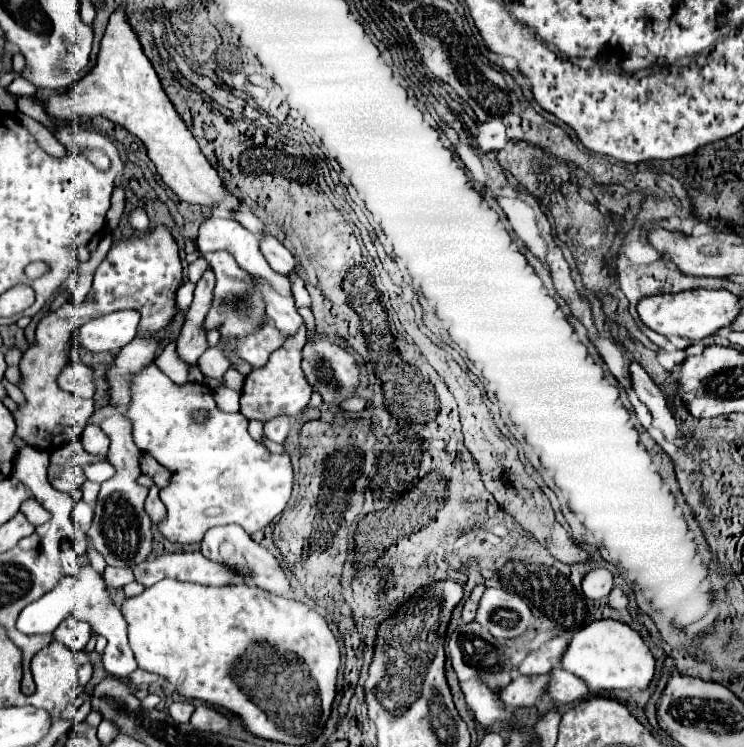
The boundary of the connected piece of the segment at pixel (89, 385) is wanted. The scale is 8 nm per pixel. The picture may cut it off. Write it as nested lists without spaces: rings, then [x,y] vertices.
[[[77,360],[63,368],[63,372],[59,374],[59,386],[79,398],[93,398],[95,394],[91,370]]]

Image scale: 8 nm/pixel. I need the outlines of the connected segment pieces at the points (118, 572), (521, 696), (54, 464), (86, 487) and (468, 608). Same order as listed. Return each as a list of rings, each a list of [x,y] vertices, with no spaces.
[[[105,568],[105,586],[111,588],[123,588],[125,584],[133,582],[133,572],[129,568]]]
[[[543,674],[543,676],[517,676],[507,684],[507,688],[499,690],[499,698],[509,708],[533,706],[535,700],[539,696],[543,696],[545,686],[547,686],[547,674]]]
[[[75,440],[75,444],[65,444],[63,448],[55,448],[49,456],[49,470],[47,470],[47,476],[49,478],[57,478],[59,472],[63,470],[63,464],[67,468],[73,468],[73,466],[87,466],[87,464],[93,464],[93,462],[101,462],[105,460],[105,456],[95,456],[95,454],[89,454],[85,452],[81,440]]]
[[[87,480],[87,482],[83,484],[83,500],[85,500],[87,504],[95,504],[97,494],[99,494],[99,484]]]
[[[475,586],[471,590],[471,594],[469,594],[469,598],[465,600],[465,606],[463,606],[463,614],[461,614],[463,622],[471,622],[475,618],[475,608],[477,608],[477,602],[479,602],[479,596],[483,594],[483,590],[485,590],[485,586]]]

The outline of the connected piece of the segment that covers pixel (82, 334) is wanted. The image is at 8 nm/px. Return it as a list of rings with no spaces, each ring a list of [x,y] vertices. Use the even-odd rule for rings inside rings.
[[[119,310],[89,320],[75,330],[75,342],[89,352],[117,352],[137,334],[139,312]]]

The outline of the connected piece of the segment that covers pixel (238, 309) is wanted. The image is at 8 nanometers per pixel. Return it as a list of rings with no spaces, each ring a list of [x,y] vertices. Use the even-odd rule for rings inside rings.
[[[211,252],[211,254],[205,254],[203,256],[213,272],[215,272],[215,278],[217,278],[217,284],[215,284],[215,290],[213,290],[213,306],[205,320],[203,320],[203,330],[209,332],[209,330],[219,330],[221,338],[227,338],[229,340],[229,346],[223,348],[225,356],[229,358],[231,362],[231,368],[235,368],[237,372],[241,372],[243,376],[247,376],[251,372],[251,364],[245,362],[243,358],[239,358],[235,352],[231,352],[239,340],[243,340],[245,336],[249,334],[255,334],[263,324],[265,324],[265,300],[263,296],[255,290],[255,284],[251,280],[251,274],[247,274],[237,262],[235,258],[229,254],[229,252]]]

